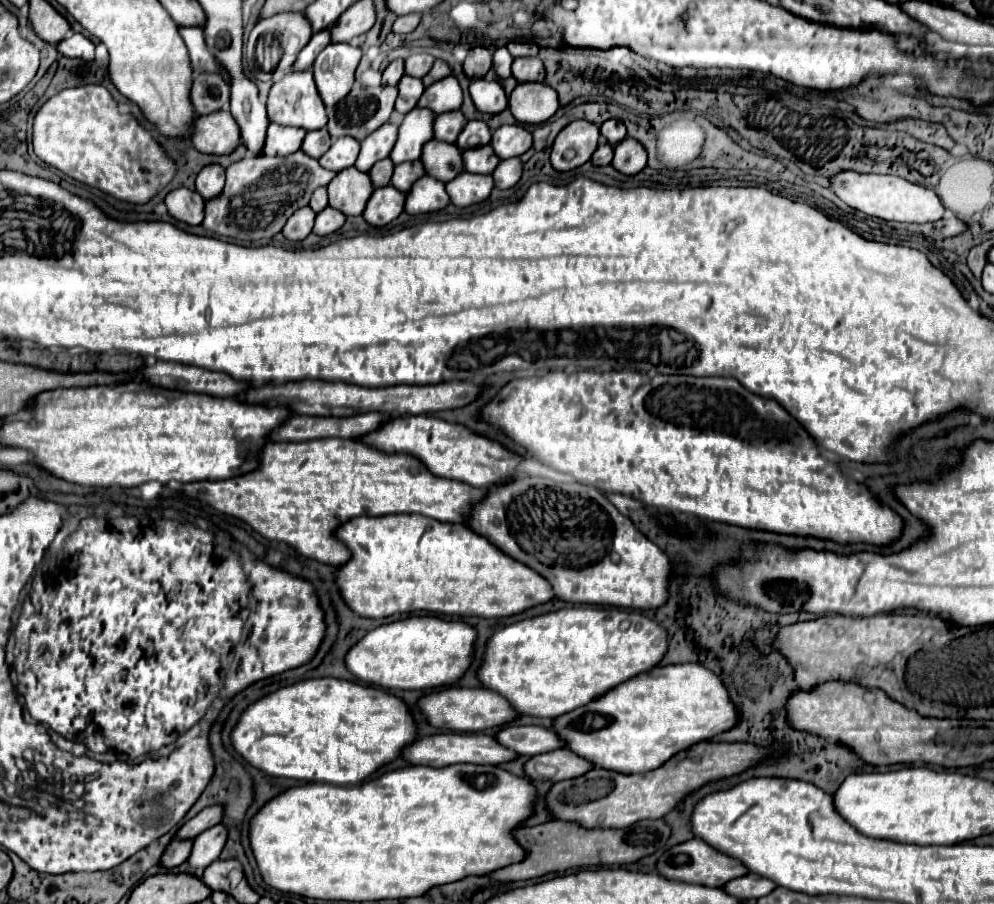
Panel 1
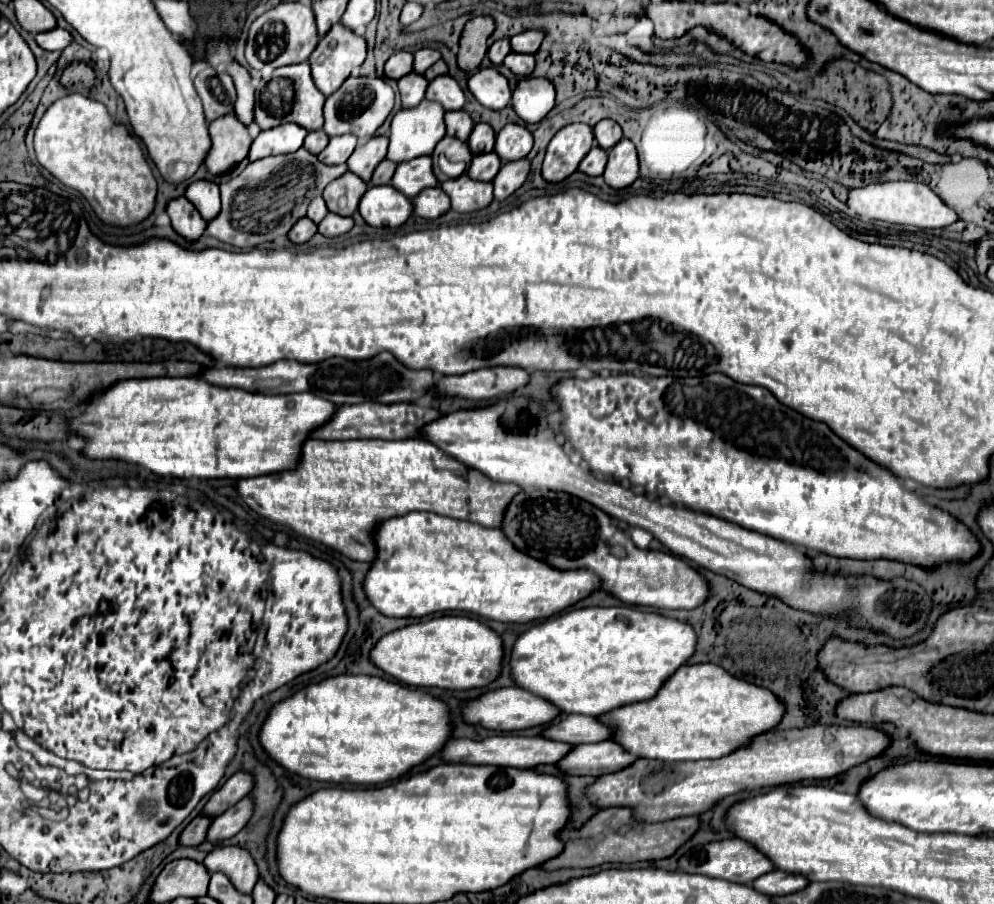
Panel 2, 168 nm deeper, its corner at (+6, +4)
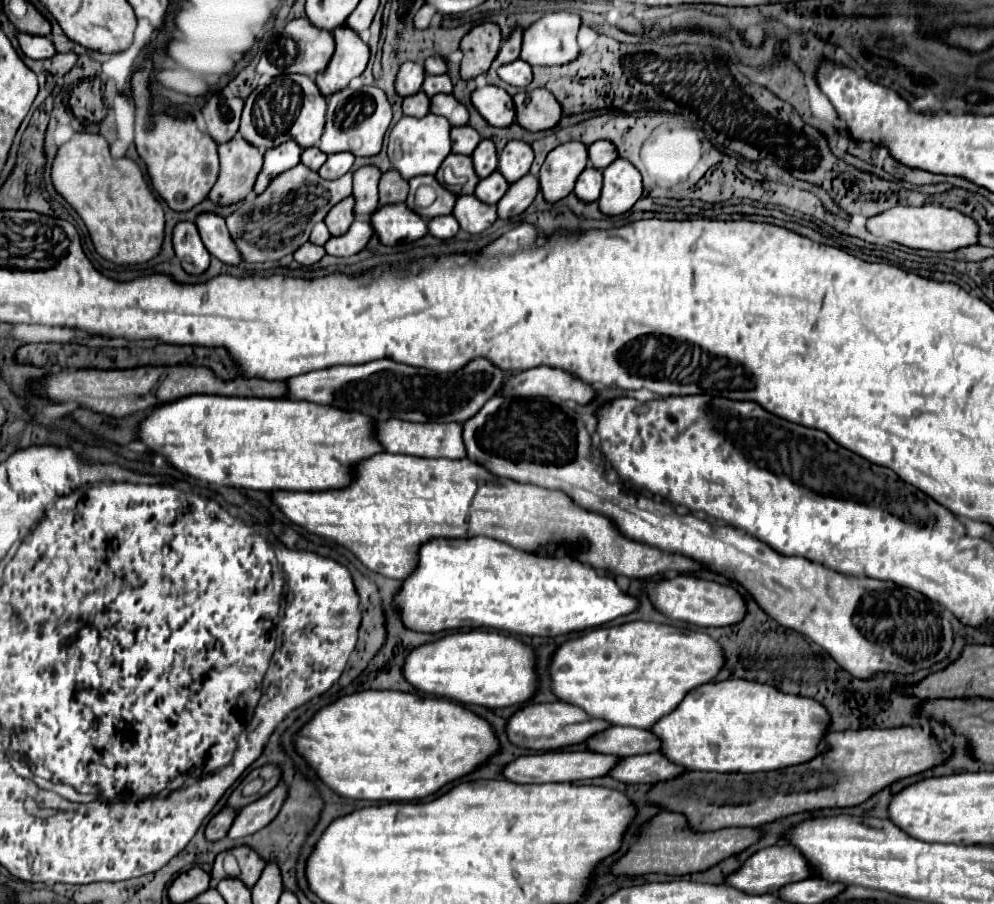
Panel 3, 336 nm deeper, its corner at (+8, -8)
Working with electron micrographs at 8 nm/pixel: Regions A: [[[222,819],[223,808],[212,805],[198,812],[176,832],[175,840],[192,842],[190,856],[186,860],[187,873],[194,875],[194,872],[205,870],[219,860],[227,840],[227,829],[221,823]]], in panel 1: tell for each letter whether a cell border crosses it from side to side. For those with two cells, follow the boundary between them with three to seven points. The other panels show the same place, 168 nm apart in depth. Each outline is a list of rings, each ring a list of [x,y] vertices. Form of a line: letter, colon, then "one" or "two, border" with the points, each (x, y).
A: two, border (220, 823), (216, 823), (201, 831), (191, 840)

